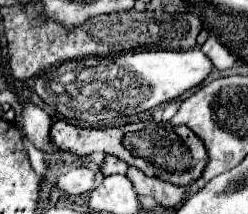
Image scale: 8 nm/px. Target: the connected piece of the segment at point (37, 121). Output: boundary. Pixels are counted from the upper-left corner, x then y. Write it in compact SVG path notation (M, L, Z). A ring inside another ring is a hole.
M19 100L19 102L21 102L21 106L23 106L23 118L21 118L21 122L23 122L23 132L25 132L25 136L27 136L39 150L53 154L57 160L61 160L61 162L65 162L65 164L71 164L71 162L79 160L77 156L73 156L73 154L69 154L69 152L59 152L59 150L53 148L53 144L51 144L51 140L49 140L51 116L49 116L47 112L43 112L41 108L33 106L33 104L27 102L27 100Z

